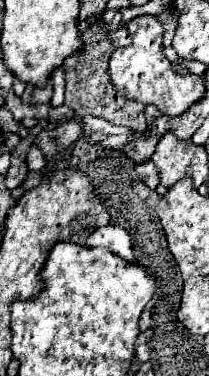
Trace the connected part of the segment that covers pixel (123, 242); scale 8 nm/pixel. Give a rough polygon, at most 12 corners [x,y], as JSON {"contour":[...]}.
{"contour":[[117,225],[87,237],[87,247],[109,249],[135,263],[129,233]]}

